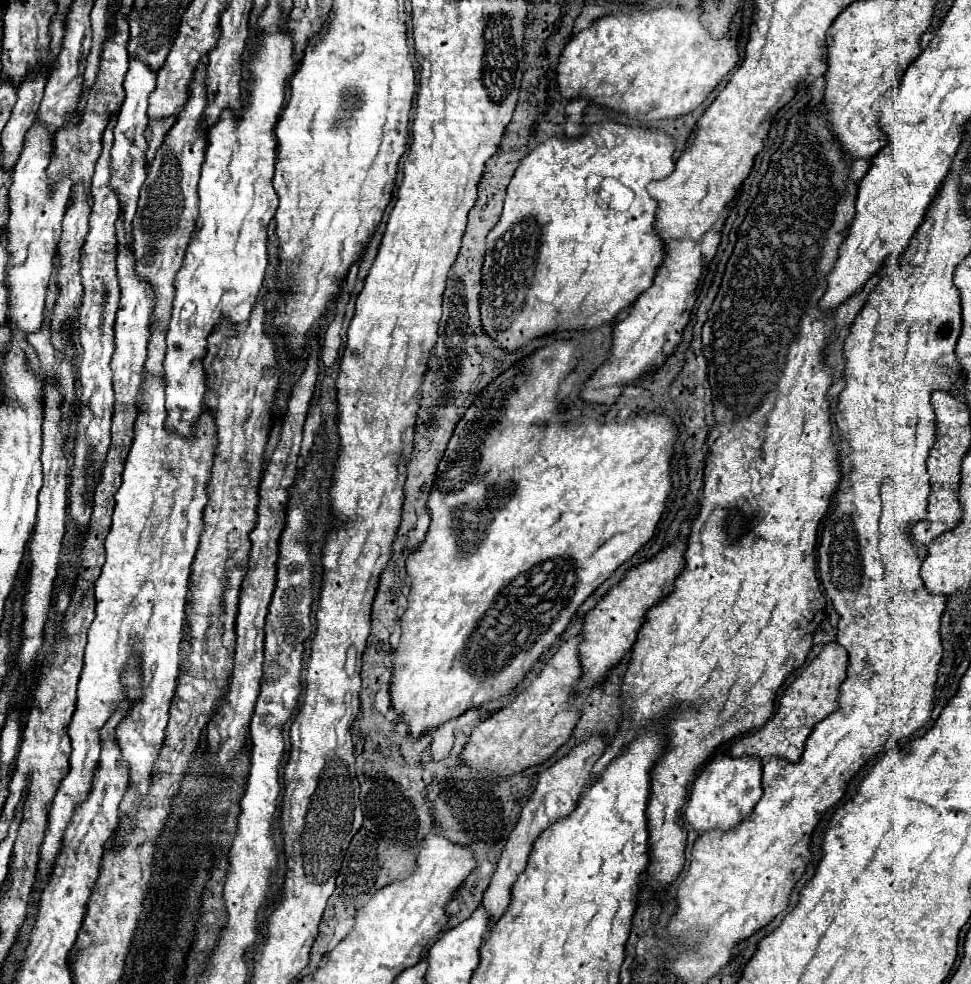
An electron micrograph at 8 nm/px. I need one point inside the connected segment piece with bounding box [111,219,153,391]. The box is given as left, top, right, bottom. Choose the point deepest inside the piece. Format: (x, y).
(134, 314)

